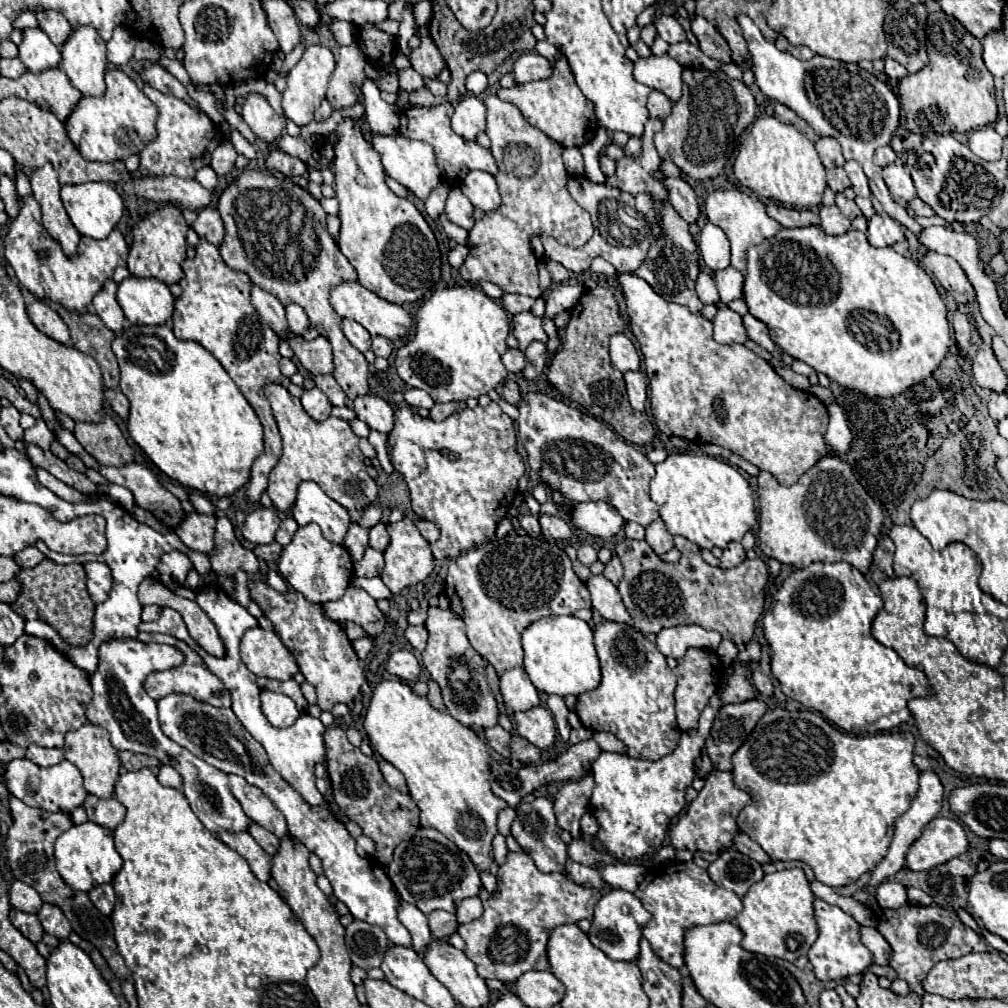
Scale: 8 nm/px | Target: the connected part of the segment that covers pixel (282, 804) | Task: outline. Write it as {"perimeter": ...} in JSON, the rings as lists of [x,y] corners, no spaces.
{"perimeter":[[[168,694],[160,698],[158,718],[164,734],[168,734],[168,738],[172,738],[176,744],[184,746],[186,750],[190,750],[210,766],[224,770],[226,774],[238,774],[246,778],[248,784],[260,788],[272,800],[272,804],[284,814],[288,832],[322,860],[324,876],[330,880],[334,896],[348,906],[354,918],[380,926],[392,944],[412,944],[410,932],[398,920],[398,896],[382,864],[374,858],[358,856],[356,840],[348,834],[344,824],[330,818],[330,814],[324,808],[314,808],[306,804],[302,796],[294,792],[272,768],[264,748],[244,730],[244,726],[236,718],[228,718],[226,712],[216,710],[216,706],[196,702],[196,698],[188,698],[188,694]]]}

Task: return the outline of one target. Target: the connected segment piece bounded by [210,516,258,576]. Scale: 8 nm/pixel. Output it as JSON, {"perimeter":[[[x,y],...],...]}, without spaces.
{"perimeter":[[[222,516],[218,518],[216,524],[216,542],[214,550],[210,554],[210,564],[216,574],[234,574],[236,570],[246,570],[248,574],[258,570],[258,558],[254,556],[252,550],[244,548],[236,536],[234,536],[234,526],[232,522]]]}

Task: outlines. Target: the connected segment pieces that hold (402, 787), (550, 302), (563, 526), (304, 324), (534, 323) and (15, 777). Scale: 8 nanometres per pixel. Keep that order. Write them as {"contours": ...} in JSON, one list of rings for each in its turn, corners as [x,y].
{"contours":[[[[380,760],[380,770],[382,770],[382,774],[384,774],[384,780],[390,784],[390,788],[394,788],[394,790],[398,790],[398,792],[404,792],[404,794],[408,792],[408,788],[406,788],[406,780],[404,780],[402,772],[396,770],[390,762]]],[[[558,284],[558,286],[550,288],[546,292],[546,316],[554,318],[558,312],[570,310],[578,302],[582,292],[584,292],[584,286],[580,286],[580,284],[576,284],[576,286]]],[[[540,514],[540,526],[542,526],[542,534],[546,538],[554,538],[554,540],[568,540],[570,538],[570,526],[566,520],[562,520],[560,516],[548,516],[548,514]]],[[[294,302],[286,304],[286,320],[288,320],[288,326],[290,326],[290,330],[294,334],[302,334],[310,326],[310,320],[304,314],[304,308],[302,306],[296,306]]],[[[521,312],[512,318],[512,326],[514,326],[514,336],[520,342],[520,350],[524,352],[526,346],[532,340],[548,340],[548,336],[542,330],[542,320],[532,316],[530,312]]],[[[20,758],[20,760],[12,760],[8,766],[6,766],[6,774],[4,774],[4,782],[8,786],[8,790],[20,798],[24,804],[32,806],[32,808],[42,808],[42,810],[50,810],[50,812],[56,812],[56,810],[66,810],[66,812],[72,812],[76,806],[80,806],[86,798],[86,790],[84,790],[84,784],[82,784],[82,774],[80,770],[68,762],[68,760],[62,760],[60,764],[56,766],[50,766],[50,768],[42,768],[42,766],[36,766],[34,762],[30,762],[28,758]]]]}

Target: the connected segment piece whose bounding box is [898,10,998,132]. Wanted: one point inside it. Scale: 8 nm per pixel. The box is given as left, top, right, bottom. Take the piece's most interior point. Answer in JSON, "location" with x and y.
{"location":[956,80]}

